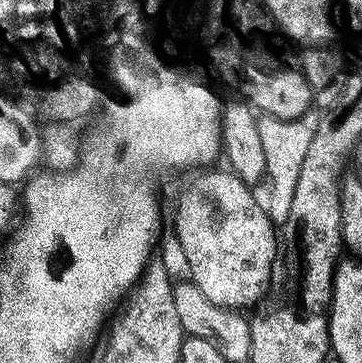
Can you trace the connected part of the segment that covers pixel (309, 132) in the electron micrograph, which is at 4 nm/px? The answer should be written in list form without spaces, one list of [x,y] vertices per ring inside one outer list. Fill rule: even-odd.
[[[312,106],[298,119],[282,120],[274,116],[259,115],[257,117],[257,128],[260,133],[260,141],[266,159],[266,182],[270,184],[268,196],[264,198],[264,209],[270,220],[276,226],[286,224],[289,211],[292,210],[293,195],[296,192],[297,179],[305,153],[311,143],[318,124],[322,118],[321,111]]]

